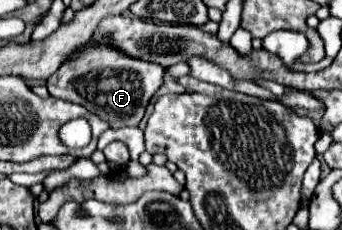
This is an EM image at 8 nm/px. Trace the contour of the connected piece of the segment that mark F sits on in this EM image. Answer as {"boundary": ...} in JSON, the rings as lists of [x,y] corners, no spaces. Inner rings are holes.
{"boundary":[[[95,47],[95,51],[85,49],[75,59],[69,59],[69,63],[63,63],[59,71],[47,79],[47,89],[53,97],[77,103],[107,121],[111,129],[119,129],[139,125],[149,99],[163,85],[163,77],[165,67],[127,59],[127,55],[111,51],[111,47]]]}

